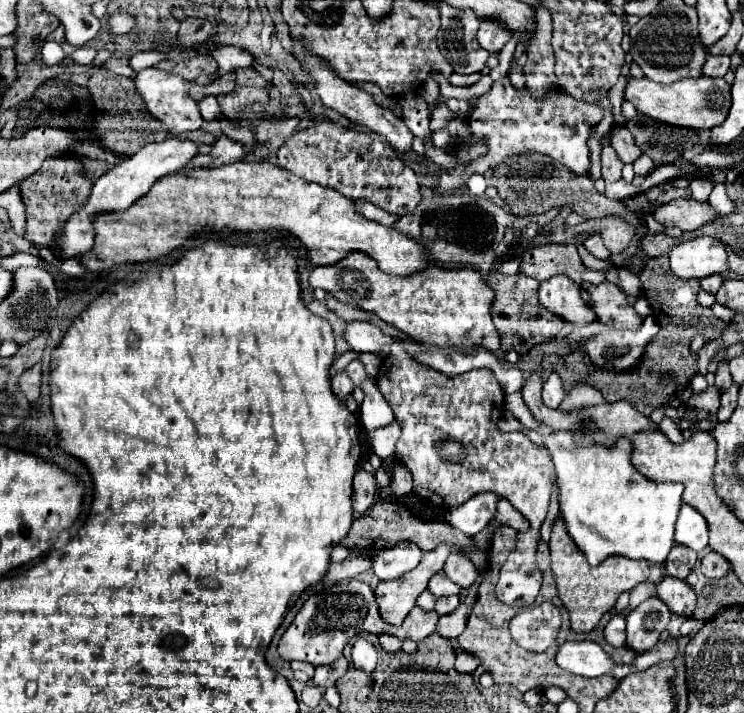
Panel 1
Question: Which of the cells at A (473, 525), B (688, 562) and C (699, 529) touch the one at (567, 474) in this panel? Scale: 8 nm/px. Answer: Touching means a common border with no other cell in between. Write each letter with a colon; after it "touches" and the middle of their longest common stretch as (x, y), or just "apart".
A: apart
B: touches (668, 554)
C: touches (674, 523)

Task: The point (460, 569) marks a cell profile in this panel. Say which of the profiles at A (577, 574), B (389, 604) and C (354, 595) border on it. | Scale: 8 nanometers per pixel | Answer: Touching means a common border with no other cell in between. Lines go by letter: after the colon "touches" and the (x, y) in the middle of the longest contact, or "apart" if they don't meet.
A: apart
B: touches (448, 558)
C: apart

